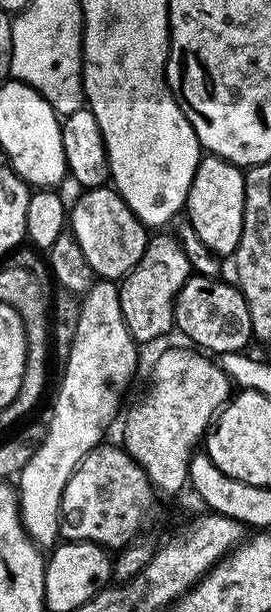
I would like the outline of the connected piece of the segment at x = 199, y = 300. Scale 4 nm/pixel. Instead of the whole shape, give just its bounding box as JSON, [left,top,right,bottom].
[174,275,253,355]

